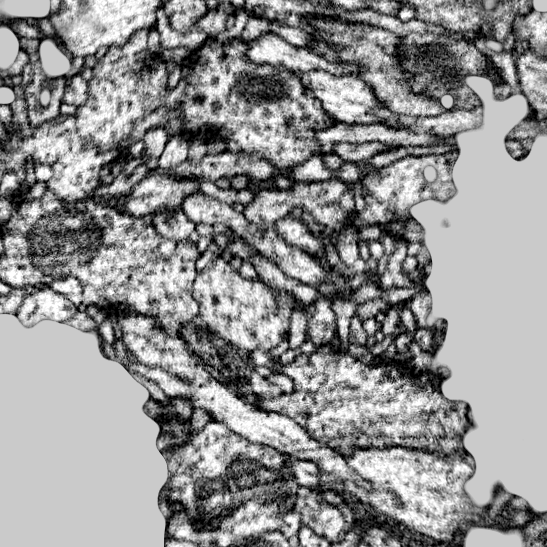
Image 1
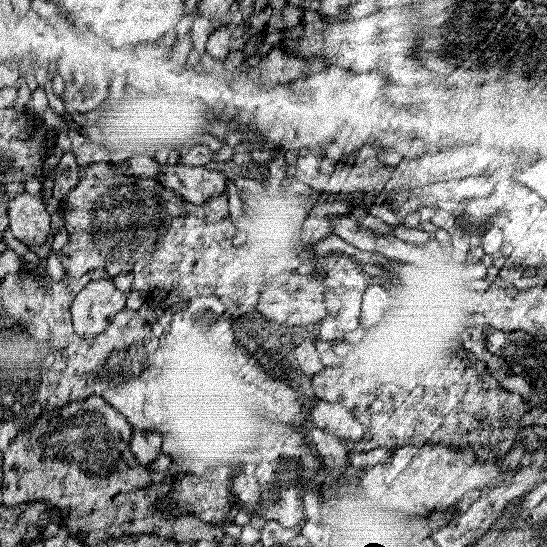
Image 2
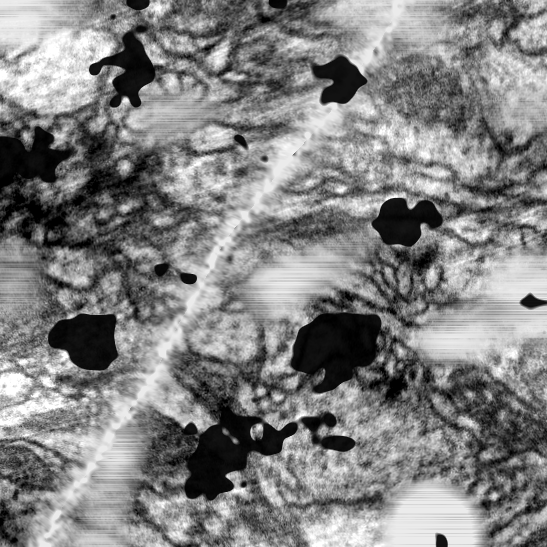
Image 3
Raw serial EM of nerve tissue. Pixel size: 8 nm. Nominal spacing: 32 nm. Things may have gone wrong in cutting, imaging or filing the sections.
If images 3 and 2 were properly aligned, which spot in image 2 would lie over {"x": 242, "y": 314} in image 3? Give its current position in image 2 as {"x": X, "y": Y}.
{"x": 307, "y": 278}

